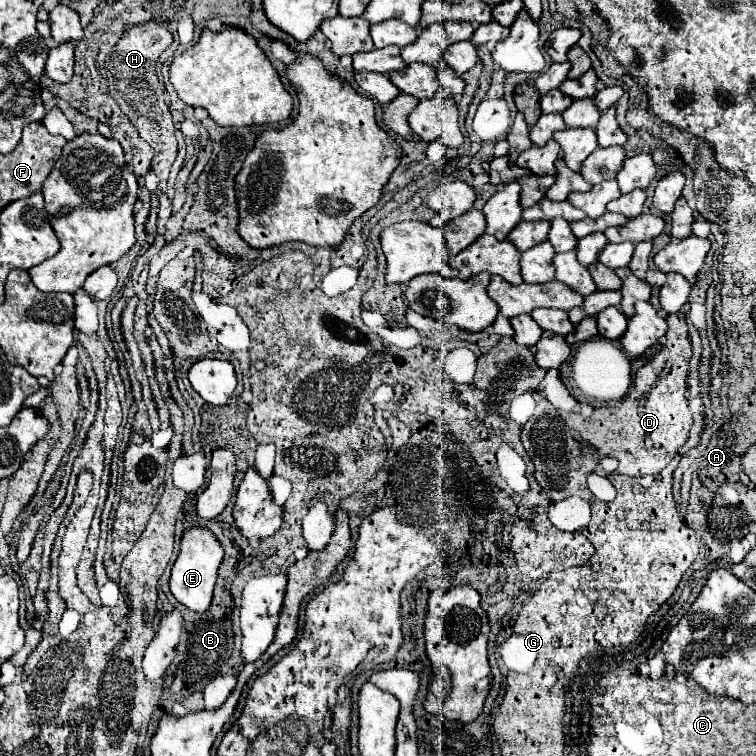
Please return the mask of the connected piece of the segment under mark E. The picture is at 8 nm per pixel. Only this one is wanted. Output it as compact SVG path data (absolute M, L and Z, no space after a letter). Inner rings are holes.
M194 527L184 531L180 553L172 567L172 577L170 577L170 593L174 595L174 599L180 601L190 611L204 613L212 601L212 589L218 577L218 567L222 563L222 557L224 557L224 549L208 529Z

